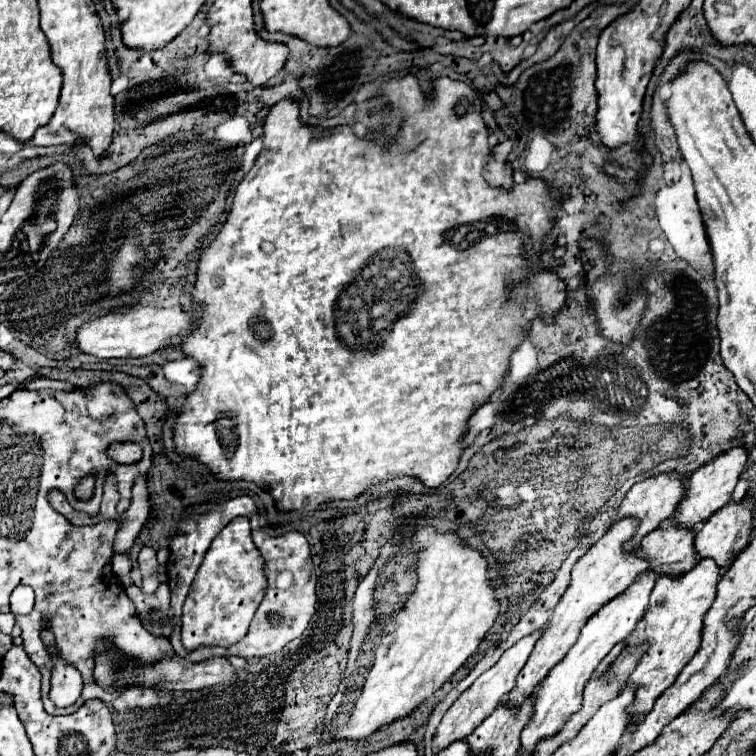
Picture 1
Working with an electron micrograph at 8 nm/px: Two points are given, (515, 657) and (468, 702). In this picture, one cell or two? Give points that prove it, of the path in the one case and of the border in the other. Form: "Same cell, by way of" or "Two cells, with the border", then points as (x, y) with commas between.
Same cell, by way of (480, 693), (464, 699)

